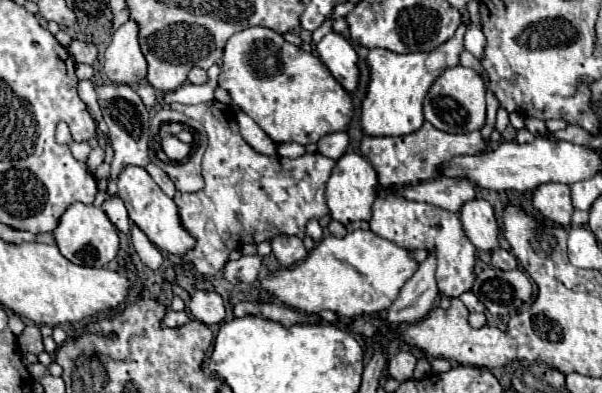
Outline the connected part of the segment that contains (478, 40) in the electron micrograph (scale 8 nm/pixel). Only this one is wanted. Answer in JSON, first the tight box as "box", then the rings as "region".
{"box":[464,22,486,58],"region":[[[468,22],[466,24],[466,34],[464,34],[464,48],[468,52],[472,52],[476,58],[480,58],[484,44],[486,44],[486,38],[484,38],[482,30],[474,22]]]}

